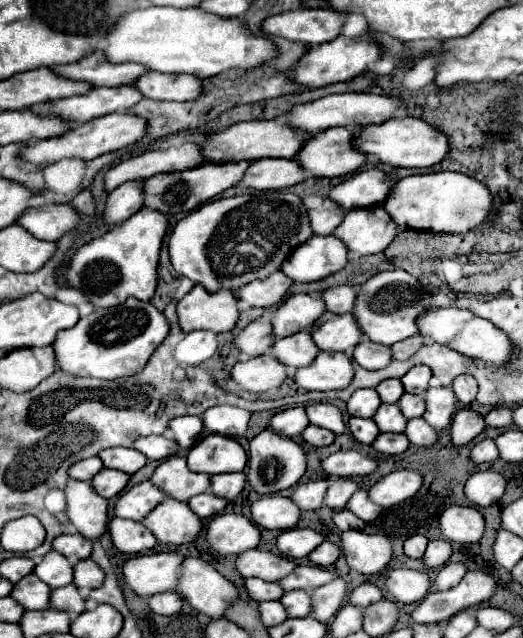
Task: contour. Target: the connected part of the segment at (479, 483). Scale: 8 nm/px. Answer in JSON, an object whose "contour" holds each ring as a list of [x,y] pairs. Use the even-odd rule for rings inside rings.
{"contour":[[[476,471],[466,481],[464,491],[472,505],[488,507],[488,505],[500,501],[500,497],[504,495],[504,489],[506,489],[504,475],[500,475],[496,471]]]}

